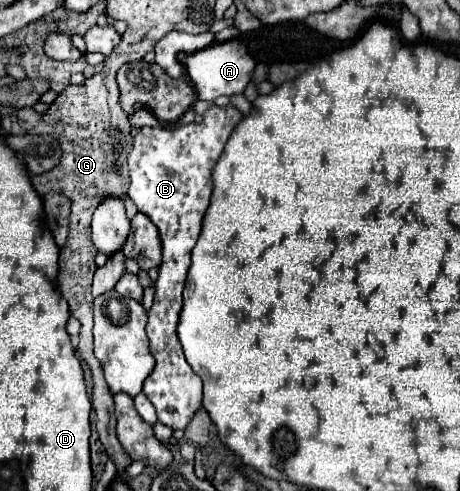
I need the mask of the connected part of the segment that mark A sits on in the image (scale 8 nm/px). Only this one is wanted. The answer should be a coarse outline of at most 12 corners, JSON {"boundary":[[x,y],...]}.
{"boundary":[[238,39],[184,55],[196,99],[242,93],[256,61]]}

